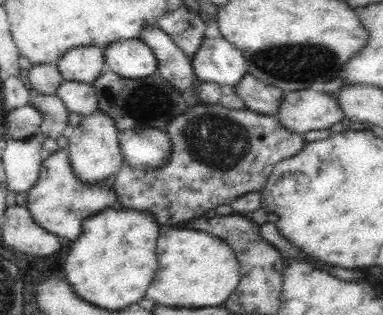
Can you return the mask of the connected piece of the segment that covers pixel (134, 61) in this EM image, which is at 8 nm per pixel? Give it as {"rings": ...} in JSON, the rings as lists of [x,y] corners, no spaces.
{"rings":[[[139,37],[121,39],[105,48],[105,65],[124,78],[141,78],[157,72],[155,53]]]}

